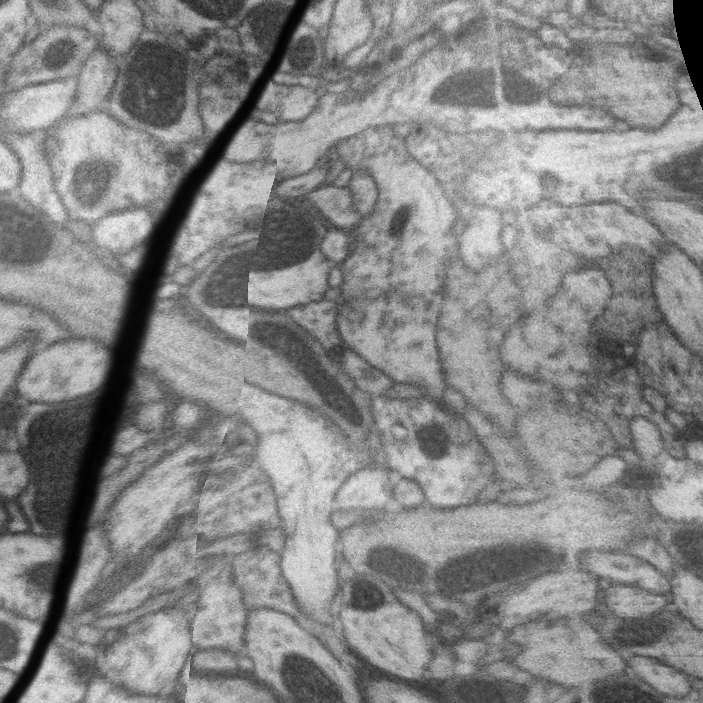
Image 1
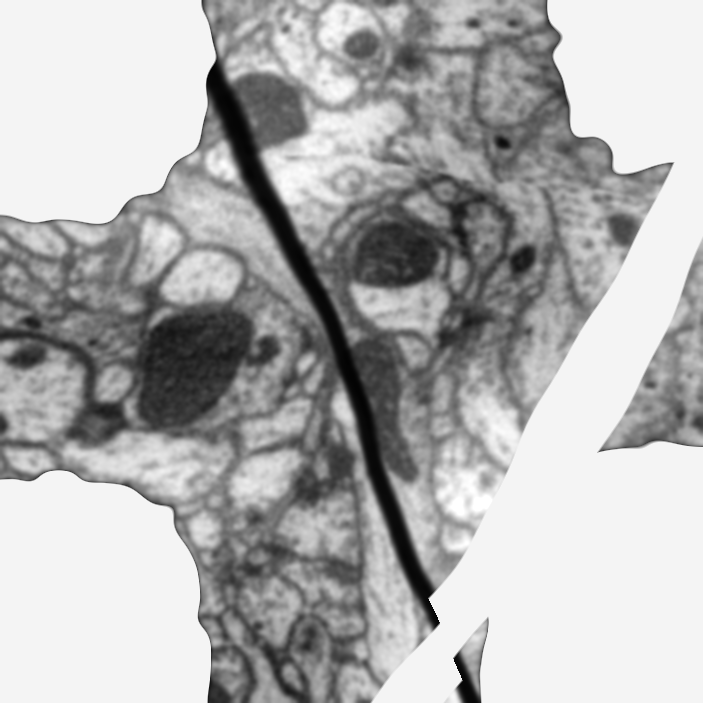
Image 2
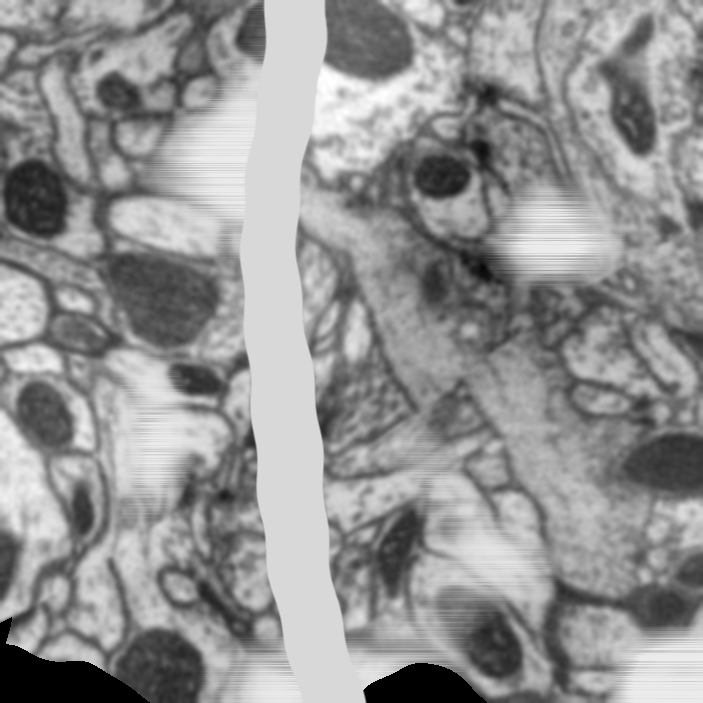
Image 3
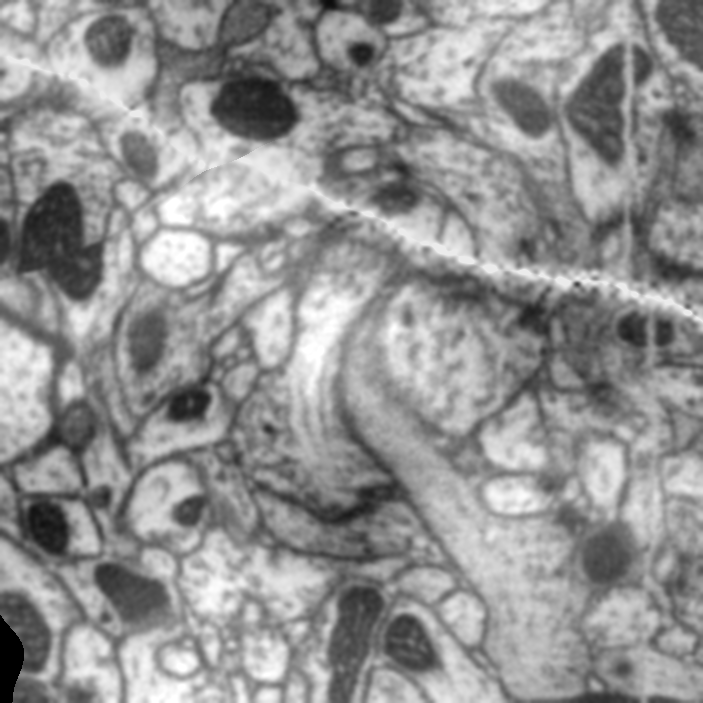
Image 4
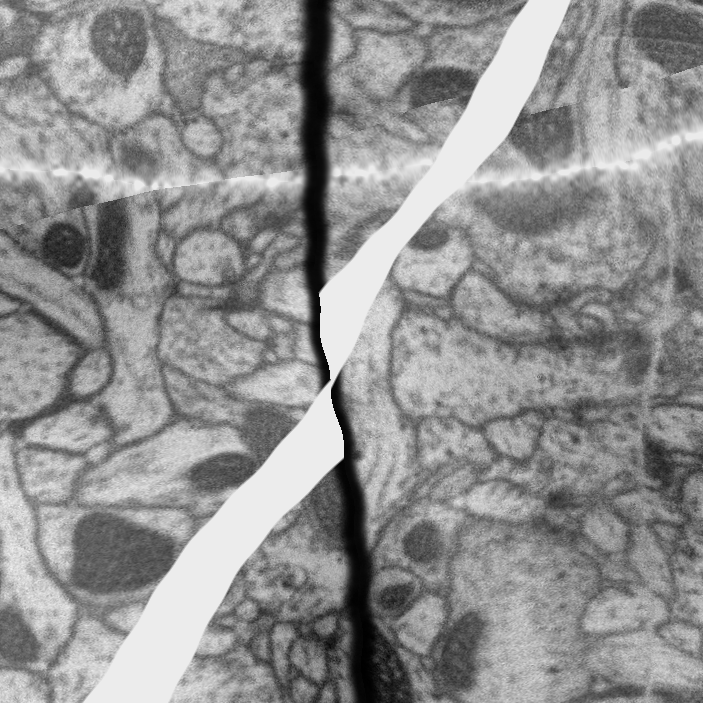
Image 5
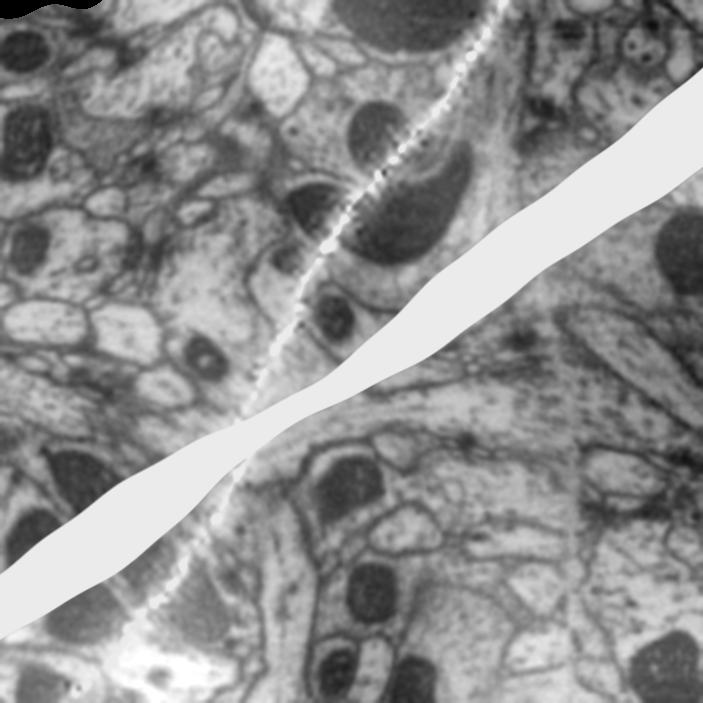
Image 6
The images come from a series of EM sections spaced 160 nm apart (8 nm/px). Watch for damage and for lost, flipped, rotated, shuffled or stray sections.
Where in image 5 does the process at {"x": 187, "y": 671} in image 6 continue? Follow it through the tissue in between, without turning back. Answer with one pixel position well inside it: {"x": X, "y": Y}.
{"x": 295, "y": 577}

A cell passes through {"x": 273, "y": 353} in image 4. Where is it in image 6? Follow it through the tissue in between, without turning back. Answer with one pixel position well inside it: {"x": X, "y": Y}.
{"x": 126, "y": 331}

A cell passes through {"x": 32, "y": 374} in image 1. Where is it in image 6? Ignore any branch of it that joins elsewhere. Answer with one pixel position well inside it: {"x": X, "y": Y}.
{"x": 44, "y": 322}

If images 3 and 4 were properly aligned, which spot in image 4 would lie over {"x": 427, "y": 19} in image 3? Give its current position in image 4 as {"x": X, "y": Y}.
{"x": 315, "y": 77}

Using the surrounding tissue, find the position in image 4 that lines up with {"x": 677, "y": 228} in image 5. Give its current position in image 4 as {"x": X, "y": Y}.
{"x": 631, "y": 200}

